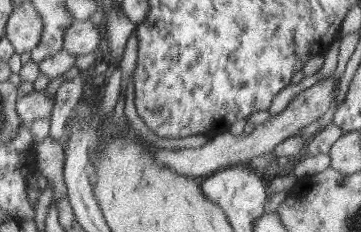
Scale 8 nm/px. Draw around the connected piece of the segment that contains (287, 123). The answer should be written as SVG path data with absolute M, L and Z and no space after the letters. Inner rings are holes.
M328 77L322 82L316 82L310 88L299 93L279 115L271 117L267 123L258 128L255 127L249 135L244 133L236 137L236 135L231 135L226 131L210 138L210 141L199 149L178 149L177 151L155 149L156 163L160 163L160 168L169 168L172 172L179 173L180 176L202 180L228 166L241 164L258 155L271 154L276 151L280 143L291 136L298 135L300 130L317 121L331 108L331 101L336 99L336 90L338 90L336 87L337 79L340 78Z

